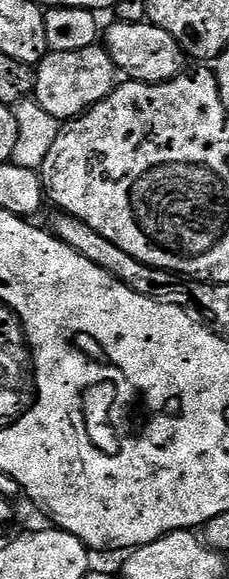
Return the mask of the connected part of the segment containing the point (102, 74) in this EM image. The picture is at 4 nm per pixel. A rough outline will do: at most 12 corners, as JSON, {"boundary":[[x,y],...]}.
{"boundary":[[105,46],[50,51],[33,100],[60,121],[116,86]]}

